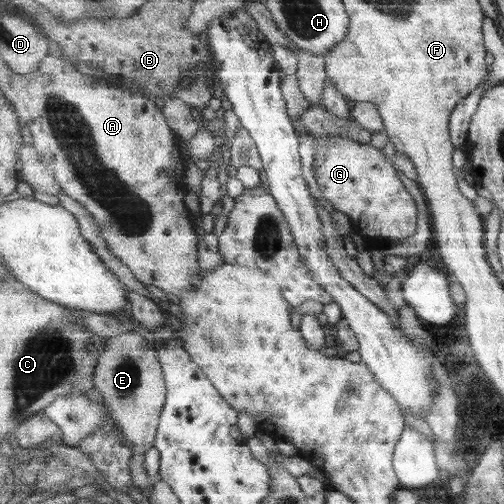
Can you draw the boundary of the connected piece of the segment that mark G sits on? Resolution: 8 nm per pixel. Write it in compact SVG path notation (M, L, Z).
M335 135L320 137L322 146L315 150L313 171L323 198L335 210L351 217L351 226L360 235L383 238L386 244L400 244L417 232L417 202L407 192L392 161L371 143L357 142Z

